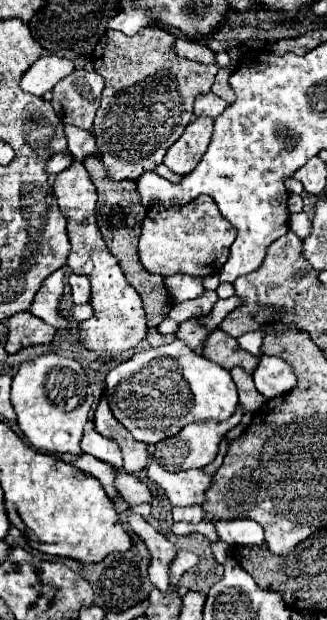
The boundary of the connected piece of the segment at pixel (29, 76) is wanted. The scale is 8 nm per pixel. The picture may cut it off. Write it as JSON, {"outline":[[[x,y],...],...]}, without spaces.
{"outline":[[[40,56],[20,78],[20,88],[28,94],[42,96],[74,70],[74,62],[58,56]]]}

